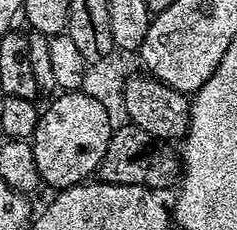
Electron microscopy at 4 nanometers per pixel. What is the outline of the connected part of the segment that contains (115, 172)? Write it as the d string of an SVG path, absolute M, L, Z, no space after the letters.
M124 122L124 125L113 127L112 137L106 146L106 154L102 154L102 162L96 167L95 175L101 184L137 184L143 188L161 190L177 183L182 172L182 160L171 143L157 140L156 137L146 134L137 124Z

